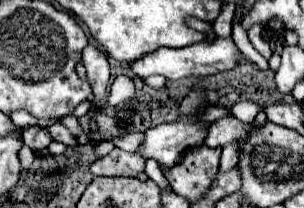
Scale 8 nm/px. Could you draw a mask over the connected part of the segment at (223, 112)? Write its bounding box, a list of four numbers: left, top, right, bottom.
[138,106,232,168]

